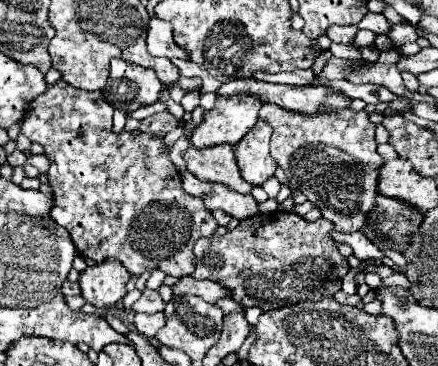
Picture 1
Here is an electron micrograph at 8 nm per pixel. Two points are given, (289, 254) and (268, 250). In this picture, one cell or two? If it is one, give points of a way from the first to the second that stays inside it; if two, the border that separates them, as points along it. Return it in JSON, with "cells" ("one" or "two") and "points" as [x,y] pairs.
{"cells":"one","points":[[279,253]]}

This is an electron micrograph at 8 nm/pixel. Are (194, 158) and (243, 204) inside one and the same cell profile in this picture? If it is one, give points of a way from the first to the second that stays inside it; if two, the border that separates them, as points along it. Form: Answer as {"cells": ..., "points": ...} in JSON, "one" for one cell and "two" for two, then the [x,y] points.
{"cells":"two","points":[[188,170],[195,177],[201,179],[201,181],[220,183],[239,193],[251,194]]}

